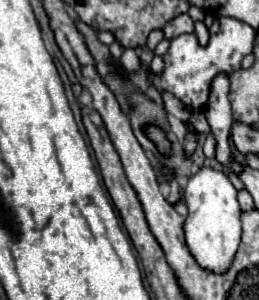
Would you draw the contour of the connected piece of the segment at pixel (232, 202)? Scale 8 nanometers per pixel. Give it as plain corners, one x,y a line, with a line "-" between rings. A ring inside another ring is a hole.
200,168
190,180
184,190
184,202
188,206
188,216
184,222
186,244
194,260
202,270
224,274
228,272
236,250
242,238
242,224
240,224
240,206
236,200
236,188
228,180
224,172
214,168

